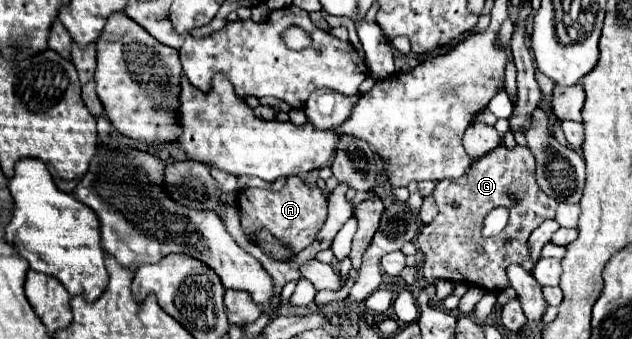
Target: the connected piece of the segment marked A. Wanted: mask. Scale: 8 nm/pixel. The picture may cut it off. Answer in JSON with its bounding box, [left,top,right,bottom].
[238,176,327,254]

